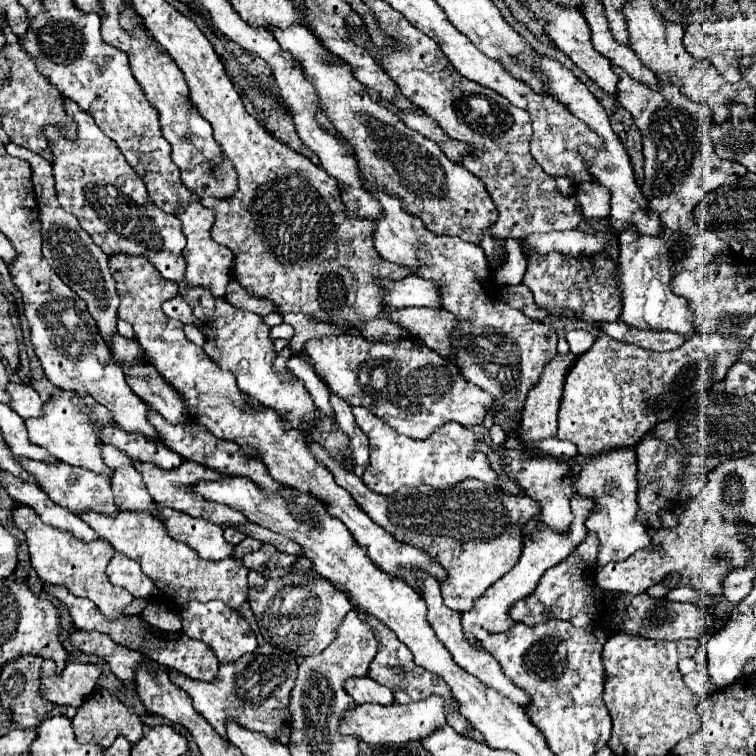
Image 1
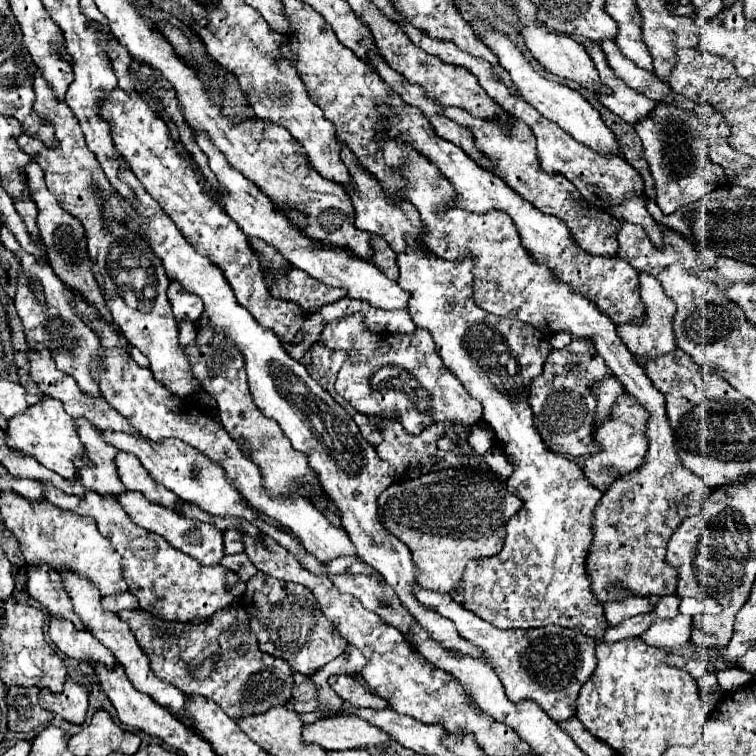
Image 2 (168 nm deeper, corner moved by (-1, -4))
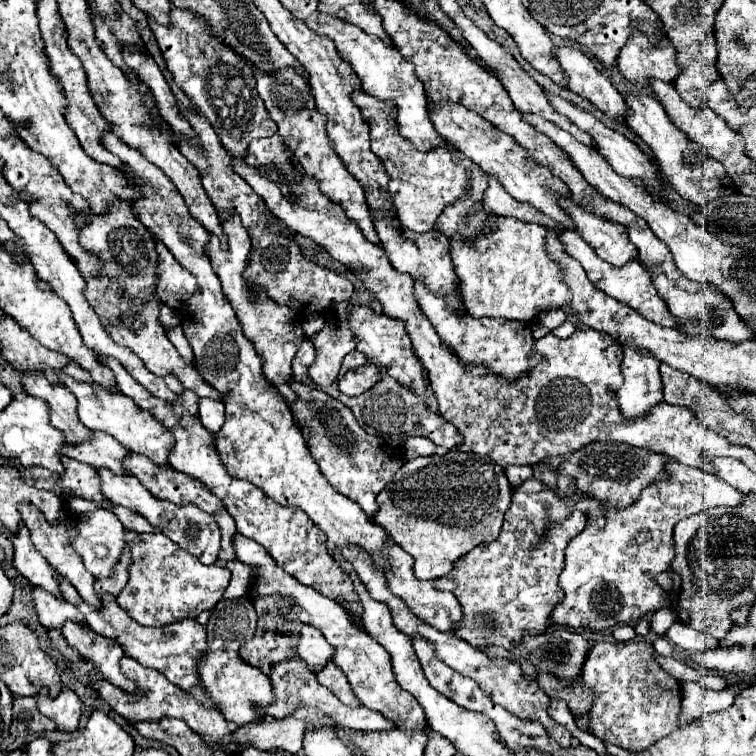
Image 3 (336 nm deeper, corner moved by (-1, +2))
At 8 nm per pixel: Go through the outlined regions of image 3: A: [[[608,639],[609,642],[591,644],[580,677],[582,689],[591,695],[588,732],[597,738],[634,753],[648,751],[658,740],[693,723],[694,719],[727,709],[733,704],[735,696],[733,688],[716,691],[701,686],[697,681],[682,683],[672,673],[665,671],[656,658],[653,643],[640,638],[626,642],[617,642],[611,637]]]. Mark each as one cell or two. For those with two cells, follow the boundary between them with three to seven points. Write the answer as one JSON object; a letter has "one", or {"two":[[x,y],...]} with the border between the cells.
{"A":{"two":[[682,683],[680,716],[684,721],[689,718],[693,719]]}}

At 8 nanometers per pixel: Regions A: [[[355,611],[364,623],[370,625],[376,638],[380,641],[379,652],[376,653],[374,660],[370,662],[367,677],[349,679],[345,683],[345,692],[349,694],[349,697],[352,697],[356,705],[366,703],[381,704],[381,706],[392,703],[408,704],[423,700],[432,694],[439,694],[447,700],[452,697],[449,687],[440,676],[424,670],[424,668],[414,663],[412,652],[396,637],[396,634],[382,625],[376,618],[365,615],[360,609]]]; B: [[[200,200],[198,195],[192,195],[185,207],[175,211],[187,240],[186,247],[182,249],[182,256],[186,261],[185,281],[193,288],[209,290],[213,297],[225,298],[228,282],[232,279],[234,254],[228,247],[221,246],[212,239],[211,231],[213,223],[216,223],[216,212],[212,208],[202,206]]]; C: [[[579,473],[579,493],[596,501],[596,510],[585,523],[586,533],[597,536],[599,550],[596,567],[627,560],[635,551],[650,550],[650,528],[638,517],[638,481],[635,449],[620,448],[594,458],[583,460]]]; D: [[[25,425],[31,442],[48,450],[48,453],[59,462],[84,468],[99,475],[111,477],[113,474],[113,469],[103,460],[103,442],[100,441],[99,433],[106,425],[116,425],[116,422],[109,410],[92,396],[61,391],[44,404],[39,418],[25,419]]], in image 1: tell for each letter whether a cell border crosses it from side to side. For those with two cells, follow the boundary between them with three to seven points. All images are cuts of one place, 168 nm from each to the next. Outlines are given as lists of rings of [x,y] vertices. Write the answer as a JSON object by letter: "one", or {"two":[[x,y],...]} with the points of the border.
{"A":{"two":[[367,677],[372,677],[385,685],[390,690],[395,702]]},"B":"one","C":"one","D":"one"}

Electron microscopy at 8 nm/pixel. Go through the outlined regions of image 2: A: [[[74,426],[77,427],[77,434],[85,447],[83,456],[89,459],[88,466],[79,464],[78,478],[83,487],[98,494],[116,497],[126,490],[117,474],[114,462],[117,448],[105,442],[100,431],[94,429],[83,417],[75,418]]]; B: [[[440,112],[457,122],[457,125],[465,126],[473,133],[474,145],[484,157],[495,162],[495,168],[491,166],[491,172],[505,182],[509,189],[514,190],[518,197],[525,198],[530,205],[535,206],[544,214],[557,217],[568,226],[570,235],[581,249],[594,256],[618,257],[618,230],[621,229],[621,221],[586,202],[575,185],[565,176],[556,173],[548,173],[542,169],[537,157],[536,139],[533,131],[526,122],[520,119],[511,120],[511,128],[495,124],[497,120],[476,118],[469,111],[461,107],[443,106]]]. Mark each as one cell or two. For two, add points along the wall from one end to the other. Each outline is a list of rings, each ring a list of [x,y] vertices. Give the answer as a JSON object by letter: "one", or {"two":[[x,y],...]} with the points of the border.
{"A":"one","B":"one"}

